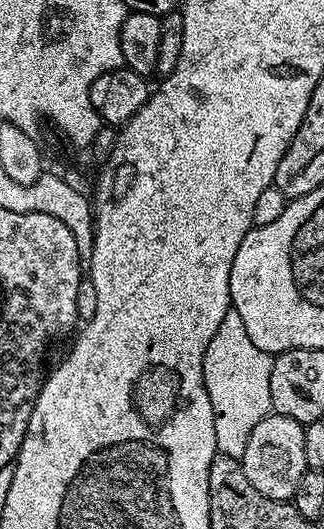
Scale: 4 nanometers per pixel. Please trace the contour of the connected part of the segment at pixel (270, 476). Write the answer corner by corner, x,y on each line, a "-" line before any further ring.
276,414
265,416
263,422
259,422
255,430
251,430
251,439
247,441
247,450
243,450
240,462
247,482
251,482
251,486
255,486
259,494
272,500
292,501
295,490
299,487
299,478
303,478
306,469
304,433
304,424
295,422
295,418

